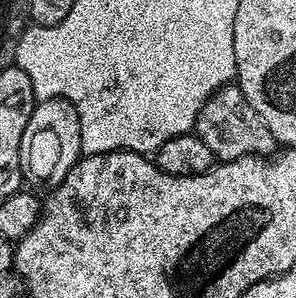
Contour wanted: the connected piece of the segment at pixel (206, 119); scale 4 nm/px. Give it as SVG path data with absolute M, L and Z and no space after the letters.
M235 83L225 85L209 96L197 116L195 132L199 139L203 139L203 143L207 143L207 147L211 147L218 162L269 155L278 148L277 140L273 138L271 131L267 131L267 123L259 119L255 107L247 103L243 91Z

